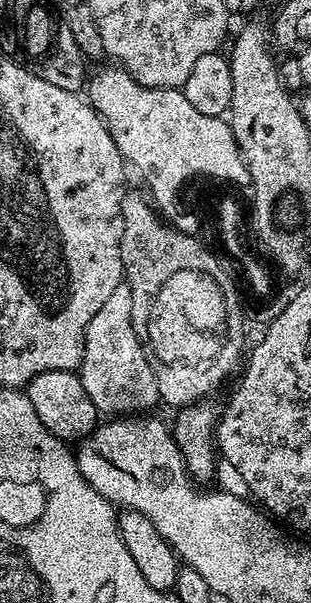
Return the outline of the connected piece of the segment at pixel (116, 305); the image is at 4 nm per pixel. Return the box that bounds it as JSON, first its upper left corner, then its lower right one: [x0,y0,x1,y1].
[80,281,159,417]

